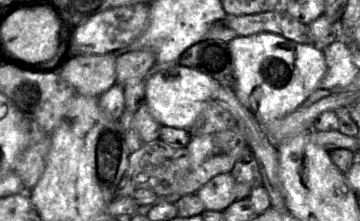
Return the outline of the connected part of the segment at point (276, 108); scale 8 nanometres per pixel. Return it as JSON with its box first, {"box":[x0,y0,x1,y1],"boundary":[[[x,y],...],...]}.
{"box":[229,33,326,126],"boundary":[[[273,33],[237,36],[229,43],[235,69],[234,93],[264,126],[295,111],[317,89],[326,74],[322,49],[300,44]]]}

